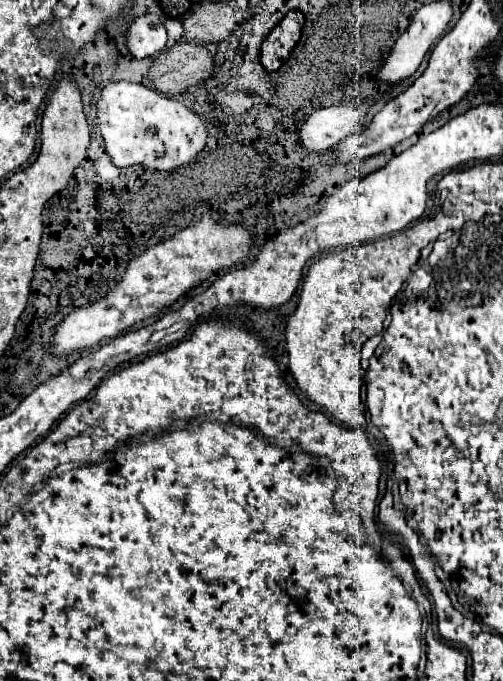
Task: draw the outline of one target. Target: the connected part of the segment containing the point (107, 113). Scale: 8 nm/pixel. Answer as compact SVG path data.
M108 84L102 90L96 114L106 152L120 168L140 164L158 172L174 172L192 162L208 142L208 128L198 114L188 110L182 102L158 94L142 84Z

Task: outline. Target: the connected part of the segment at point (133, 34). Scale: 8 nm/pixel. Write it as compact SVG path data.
M144 14L136 18L136 22L130 26L126 44L128 44L130 54L134 54L136 58L148 58L164 50L166 40L168 36L166 36L166 28L160 16Z

